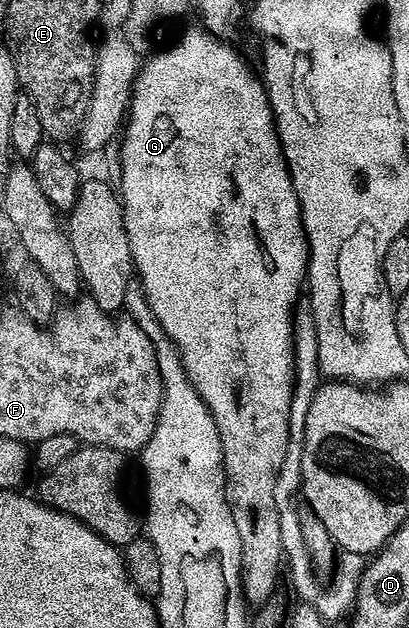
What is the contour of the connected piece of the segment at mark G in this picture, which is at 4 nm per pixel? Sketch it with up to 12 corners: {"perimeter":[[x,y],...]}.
{"perimeter":[[187,30],[119,150],[131,261],[221,436],[243,596],[307,237],[267,88]]}

